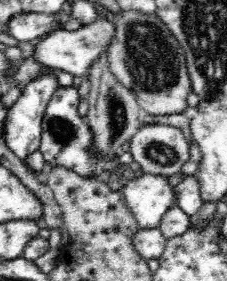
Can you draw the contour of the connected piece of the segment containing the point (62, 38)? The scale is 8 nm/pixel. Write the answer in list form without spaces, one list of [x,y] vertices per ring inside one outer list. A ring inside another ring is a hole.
[[[97,17],[97,20],[87,26],[81,26],[75,31],[57,28],[43,39],[36,40],[33,46],[32,60],[48,68],[63,70],[69,74],[84,76],[90,62],[97,58],[103,50],[108,50],[113,36],[113,25],[106,18]]]

